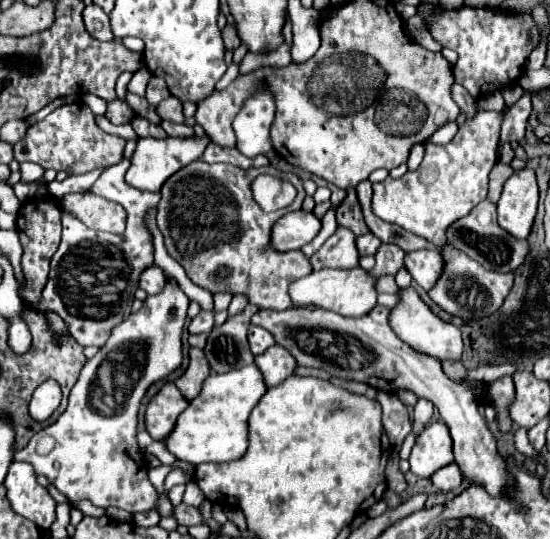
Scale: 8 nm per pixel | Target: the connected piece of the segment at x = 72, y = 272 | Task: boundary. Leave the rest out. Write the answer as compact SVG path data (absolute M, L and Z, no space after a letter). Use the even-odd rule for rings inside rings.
M124 158L122 162L106 168L92 186L94 194L108 200L120 200L124 208L132 208L128 228L122 236L90 230L62 208L62 244L52 258L52 270L42 292L40 310L58 312L70 326L70 336L82 346L102 348L106 344L112 328L130 316L140 274L154 264L154 246L144 224L144 214L150 206L158 204L158 192L142 192L130 186L124 180L128 168L130 160ZM88 306L94 306L94 310L86 310Z

